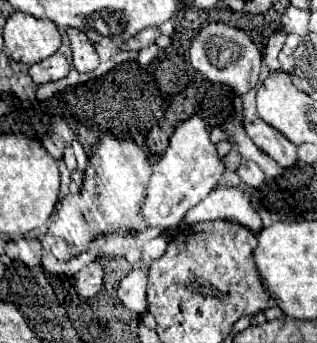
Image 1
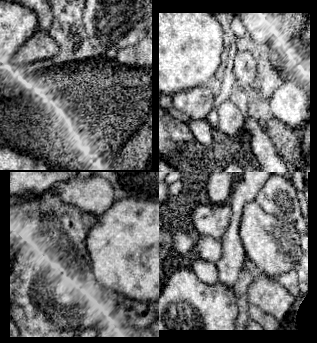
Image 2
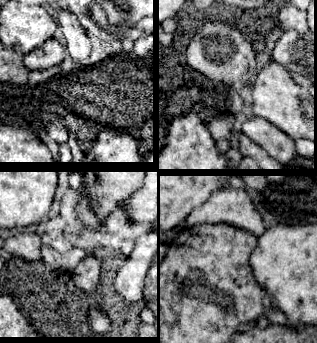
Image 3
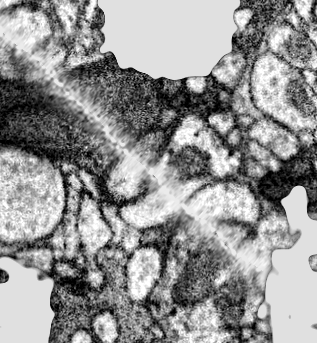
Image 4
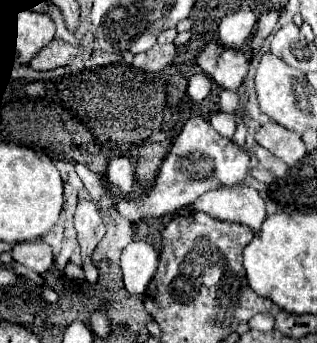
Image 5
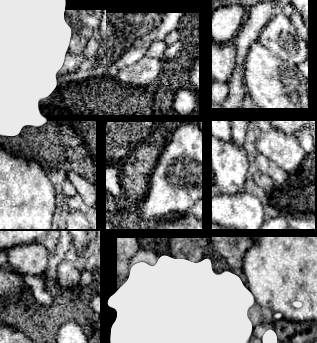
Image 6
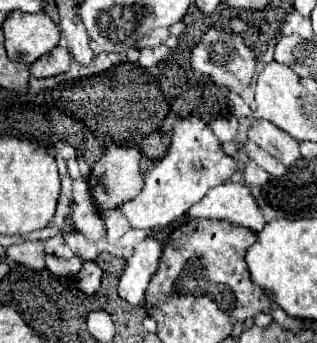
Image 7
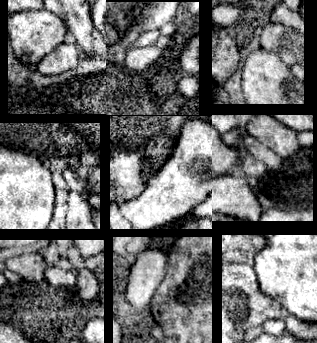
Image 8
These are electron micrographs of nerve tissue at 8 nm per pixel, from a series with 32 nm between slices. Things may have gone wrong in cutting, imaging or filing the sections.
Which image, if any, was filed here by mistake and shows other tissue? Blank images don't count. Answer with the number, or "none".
none

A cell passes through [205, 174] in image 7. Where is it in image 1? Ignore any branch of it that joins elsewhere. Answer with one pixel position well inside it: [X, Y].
[191, 169]

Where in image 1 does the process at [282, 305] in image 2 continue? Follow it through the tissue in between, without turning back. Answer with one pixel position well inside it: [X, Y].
[265, 136]

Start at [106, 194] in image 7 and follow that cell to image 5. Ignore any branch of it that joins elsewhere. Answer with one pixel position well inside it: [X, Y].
[121, 172]

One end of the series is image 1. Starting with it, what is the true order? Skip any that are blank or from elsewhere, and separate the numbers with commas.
1, 3, 7, 8, 4, 5, 6, 2

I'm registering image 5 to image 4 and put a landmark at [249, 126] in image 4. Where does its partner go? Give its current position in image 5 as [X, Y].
[253, 130]

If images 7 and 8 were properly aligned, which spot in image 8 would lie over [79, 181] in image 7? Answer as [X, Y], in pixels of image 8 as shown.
[73, 189]

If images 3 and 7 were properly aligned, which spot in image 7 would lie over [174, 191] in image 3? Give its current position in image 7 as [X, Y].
[173, 187]

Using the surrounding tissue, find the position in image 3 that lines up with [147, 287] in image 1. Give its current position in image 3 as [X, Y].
[145, 280]

